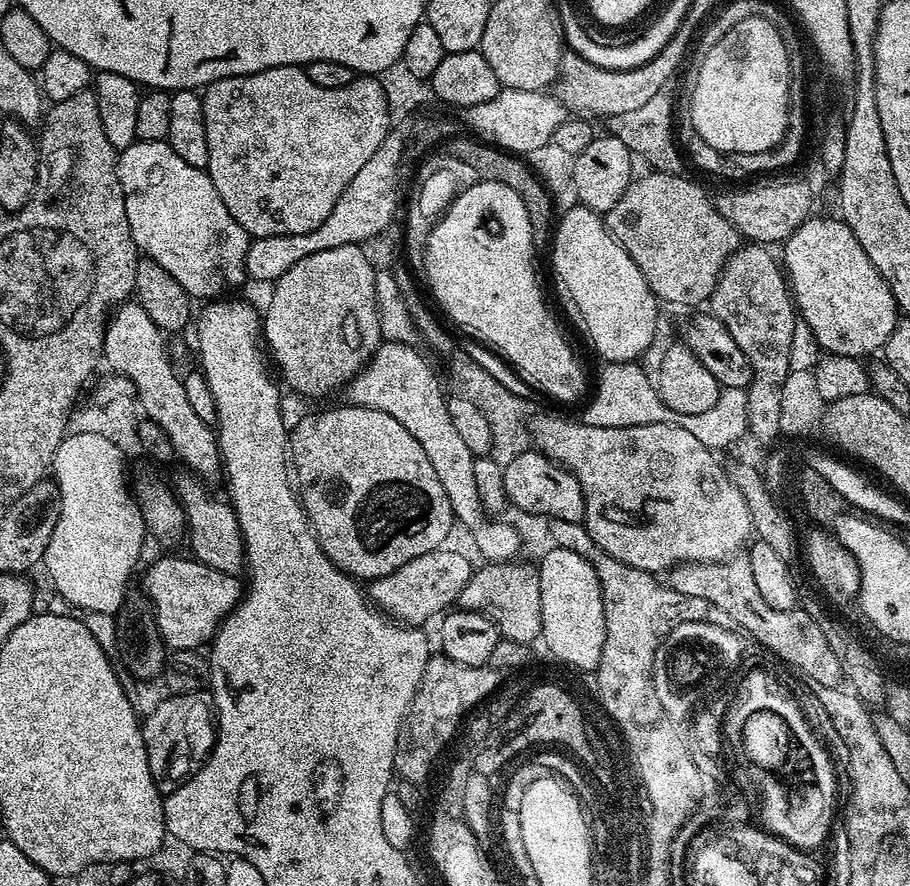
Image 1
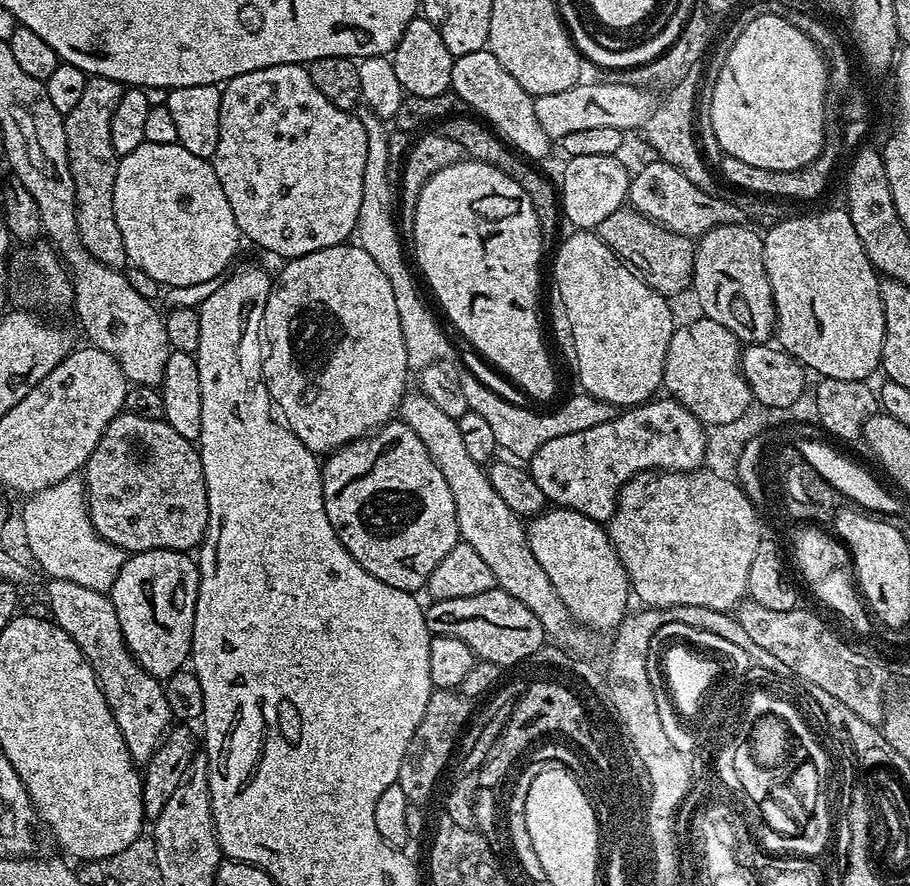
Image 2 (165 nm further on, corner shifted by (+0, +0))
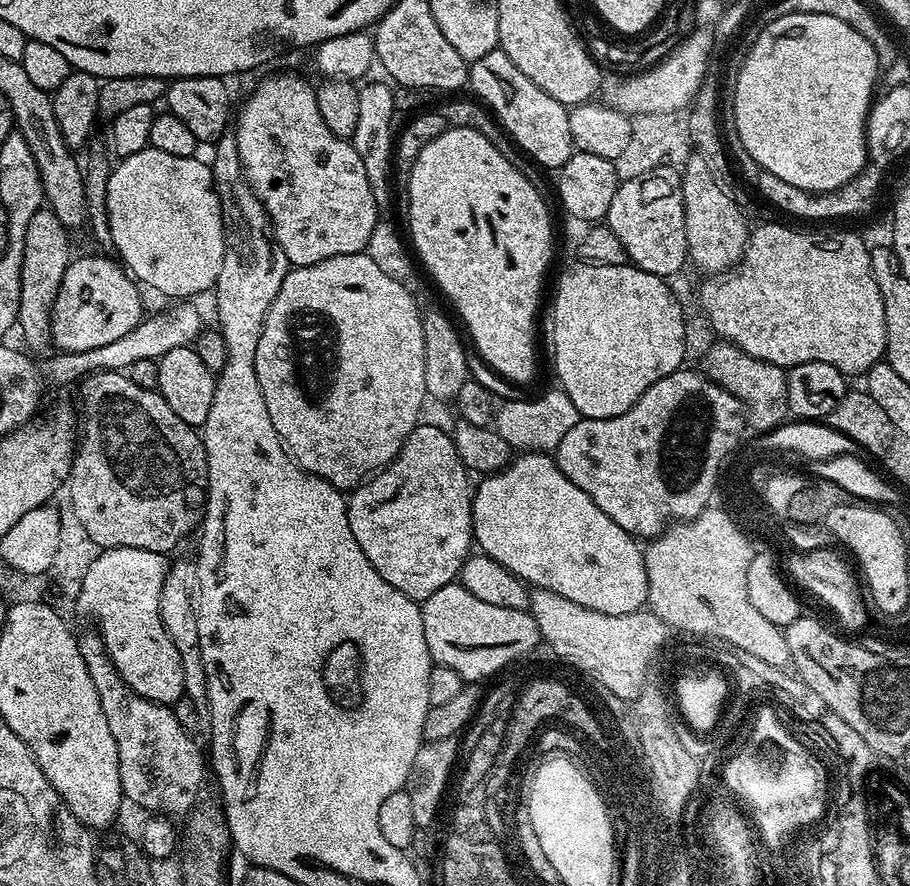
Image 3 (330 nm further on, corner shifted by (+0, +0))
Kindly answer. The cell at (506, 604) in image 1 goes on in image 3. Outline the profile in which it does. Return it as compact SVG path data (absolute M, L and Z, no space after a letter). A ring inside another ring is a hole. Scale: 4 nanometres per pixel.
M459 582L434 590L434 594L420 604L420 613L433 665L441 664L454 670L454 674L466 682L484 682L487 676L502 671L541 643L531 611L506 610L506 606L482 602L482 598L474 598Z

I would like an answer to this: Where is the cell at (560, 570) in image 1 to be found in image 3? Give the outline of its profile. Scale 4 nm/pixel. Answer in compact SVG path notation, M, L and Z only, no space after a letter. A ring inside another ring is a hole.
M526 452L517 455L511 464L507 464L499 472L485 475L481 480L484 481L480 485L478 483L475 485L472 494L472 535L475 547L483 555L494 558L494 562L499 564L509 565L513 574L533 589L545 588L554 594L562 594L562 598L570 598L570 602L578 602L578 606L586 606L586 610L594 610L598 614L630 614L641 611L647 605L648 579L641 545L636 545L639 544L637 537L622 530L622 526L618 526L618 522L614 522L610 514L602 514L602 510L594 506L594 498L590 498L586 490L578 490L578 486L574 486L574 482L570 482L570 478L562 474L551 455L542 452Z

